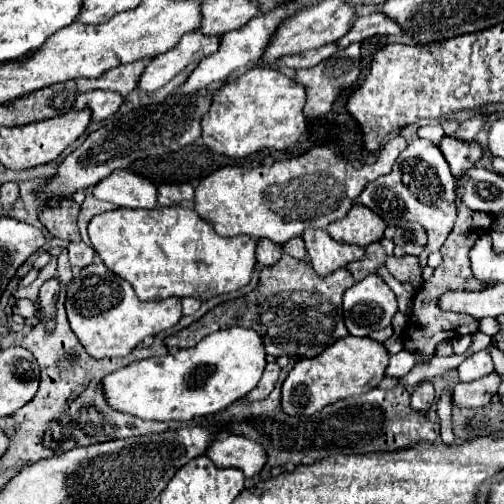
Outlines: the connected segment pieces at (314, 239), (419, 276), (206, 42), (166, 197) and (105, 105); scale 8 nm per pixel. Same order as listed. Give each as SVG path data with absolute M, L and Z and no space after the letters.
M307 228L303 232L303 240L311 266L319 276L327 276L365 256L363 246L349 246L349 244L335 242L325 230Z
M389 256L387 262L385 262L389 274L393 274L395 280L399 280L401 284L411 284L413 288L421 288L423 284L423 268L419 266L419 258L413 258L413 256L403 256L403 258L397 258L397 256Z
M199 30L187 32L169 52L155 56L145 72L141 74L141 80L137 82L139 90L155 92L163 88L167 82L173 80L185 66L191 62L199 62L205 56L211 56L219 48L217 36L203 36Z
M159 184L159 204L161 206L177 206L193 200L195 188L191 184Z
M93 90L93 92L79 94L77 100L75 100L75 108L77 110L85 110L85 108L91 110L91 120L101 122L107 116L111 116L113 112L117 112L121 102L123 102L123 98L117 92Z

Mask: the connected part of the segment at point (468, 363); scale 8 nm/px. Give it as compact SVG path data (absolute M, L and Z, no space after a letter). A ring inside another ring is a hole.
M485 350L467 356L467 358L457 366L457 374L459 374L459 380L461 380L461 382L479 380L479 378L487 376L489 372L493 372L493 362L491 362L491 356L489 356Z

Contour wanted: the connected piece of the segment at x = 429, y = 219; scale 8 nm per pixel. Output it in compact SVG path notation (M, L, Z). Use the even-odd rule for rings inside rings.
M417 138L411 140L409 146L399 154L393 172L385 174L371 184L357 196L357 204L371 208L379 214L389 226L401 226L405 222L417 222L427 232L427 250L435 252L443 246L449 232L455 224L455 180L445 162L443 154L435 144L427 144L425 140ZM395 196L395 198L391 198Z

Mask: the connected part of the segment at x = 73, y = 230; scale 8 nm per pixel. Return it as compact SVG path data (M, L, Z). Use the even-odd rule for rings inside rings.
M59 200L45 206L39 214L39 220L49 230L53 238L59 238L63 242L81 242L77 218L79 218L79 204L73 200Z

